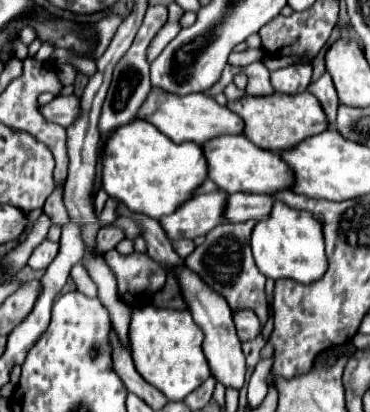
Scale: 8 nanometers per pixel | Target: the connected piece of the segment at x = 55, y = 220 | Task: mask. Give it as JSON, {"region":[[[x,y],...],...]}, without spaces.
{"region":[[[55,189],[49,195],[49,199],[45,201],[45,207],[43,207],[43,213],[51,219],[51,223],[59,225],[59,227],[63,227],[65,223],[69,223],[69,215],[65,213],[65,205],[61,201],[61,193],[63,193],[61,189]]]}

